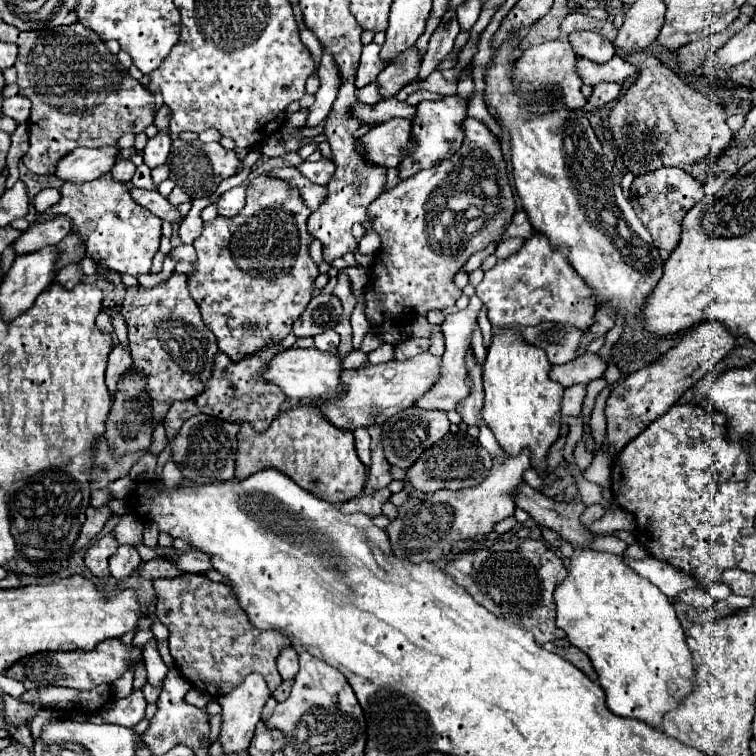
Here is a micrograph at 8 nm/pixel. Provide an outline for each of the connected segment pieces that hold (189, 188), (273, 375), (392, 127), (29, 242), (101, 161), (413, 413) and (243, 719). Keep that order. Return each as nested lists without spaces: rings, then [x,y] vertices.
[[[176,138],[172,142],[168,166],[170,166],[170,178],[176,182],[176,186],[180,186],[192,198],[202,198],[202,196],[208,196],[208,194],[216,192],[218,184],[224,178],[236,174],[238,166],[240,166],[240,160],[238,160],[234,150],[226,150],[218,142],[204,144],[200,140],[184,142],[184,140]]]
[[[290,348],[272,358],[272,364],[264,372],[264,378],[274,382],[284,390],[288,400],[312,398],[312,400],[328,400],[328,398],[342,398],[342,364],[336,354],[318,350],[318,348]]]
[[[394,118],[382,122],[362,138],[364,158],[386,168],[398,166],[402,158],[406,158],[406,154],[416,148],[416,142],[412,138],[412,124],[408,118]]]
[[[52,216],[46,220],[34,222],[22,236],[12,244],[16,254],[26,254],[32,250],[40,250],[44,246],[58,244],[72,230],[72,220],[68,216]]]
[[[100,146],[100,148],[76,148],[56,166],[56,176],[66,182],[88,182],[110,172],[116,164],[120,148]]]
[[[412,406],[408,410],[402,410],[400,414],[392,416],[388,422],[384,422],[382,428],[384,428],[382,446],[384,446],[386,460],[390,464],[406,470],[408,466],[412,466],[412,462],[416,462],[418,452],[422,452],[428,446],[432,446],[434,442],[438,442],[450,430],[450,420],[448,420],[446,412],[442,412],[442,410],[420,410],[418,406]]]
[[[256,672],[248,674],[244,678],[244,682],[240,686],[236,686],[236,690],[218,698],[218,704],[222,706],[220,742],[222,742],[222,748],[224,748],[226,754],[234,754],[234,752],[246,750],[250,746],[250,740],[254,736],[254,728],[260,722],[260,714],[262,714],[262,708],[264,708],[268,698],[270,698],[268,684],[264,682],[264,676],[256,674]]]

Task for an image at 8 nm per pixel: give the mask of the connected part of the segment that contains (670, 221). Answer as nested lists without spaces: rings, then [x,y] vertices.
[[[660,168],[650,174],[642,174],[630,186],[630,200],[648,232],[654,238],[656,248],[672,252],[680,240],[680,222],[684,214],[704,198],[704,186],[680,168]]]

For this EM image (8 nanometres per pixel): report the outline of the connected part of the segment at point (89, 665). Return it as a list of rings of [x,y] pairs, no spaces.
[[[104,640],[90,652],[84,652],[84,650],[36,652],[32,656],[26,656],[20,662],[12,664],[8,670],[4,670],[4,674],[8,678],[22,682],[26,690],[48,686],[48,682],[50,682],[50,686],[68,686],[68,688],[76,688],[76,690],[92,690],[102,682],[112,684],[114,680],[118,680],[126,672],[128,664],[136,664],[138,660],[142,660],[142,648],[122,644],[120,640]]]

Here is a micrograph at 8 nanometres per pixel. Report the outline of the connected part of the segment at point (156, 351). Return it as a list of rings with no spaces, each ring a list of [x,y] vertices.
[[[174,272],[156,288],[128,288],[120,312],[128,324],[134,366],[148,376],[146,390],[152,398],[154,420],[162,420],[172,402],[194,398],[206,388],[206,380],[212,374],[212,360],[218,352],[216,338],[202,322],[200,310],[190,298],[186,274]]]

